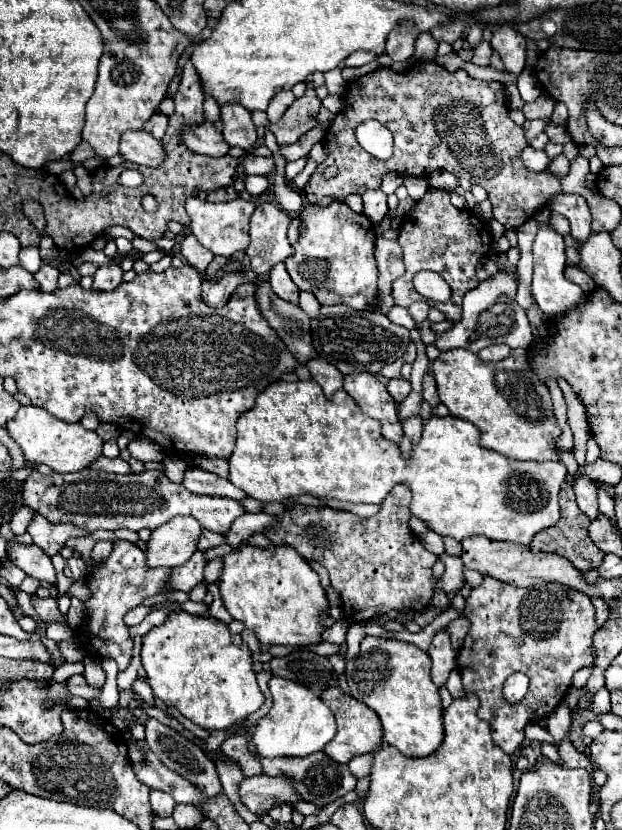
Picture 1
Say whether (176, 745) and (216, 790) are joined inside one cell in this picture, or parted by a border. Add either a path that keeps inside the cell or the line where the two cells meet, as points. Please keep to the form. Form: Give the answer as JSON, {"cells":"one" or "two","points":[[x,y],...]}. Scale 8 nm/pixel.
{"cells":"one","points":[[211,773]]}

